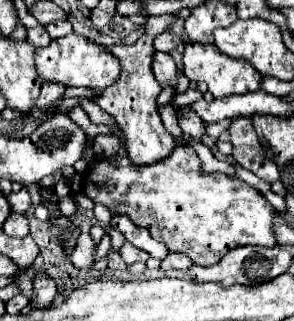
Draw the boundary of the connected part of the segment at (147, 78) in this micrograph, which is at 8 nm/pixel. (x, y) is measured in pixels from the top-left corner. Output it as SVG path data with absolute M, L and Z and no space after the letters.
M149 16L147 24L145 24L145 34L135 44L131 44L131 46L99 44L107 52L111 52L113 56L119 58L123 70L121 70L119 82L107 86L95 102L117 120L117 126L125 138L127 156L137 166L155 164L159 160L165 160L175 148L175 138L165 130L165 126L159 118L159 112L157 112L157 96L161 92L161 84L155 80L155 76L151 72L151 60L153 60L153 52L155 52L153 38L157 34L165 32L171 22L173 22L173 16Z

